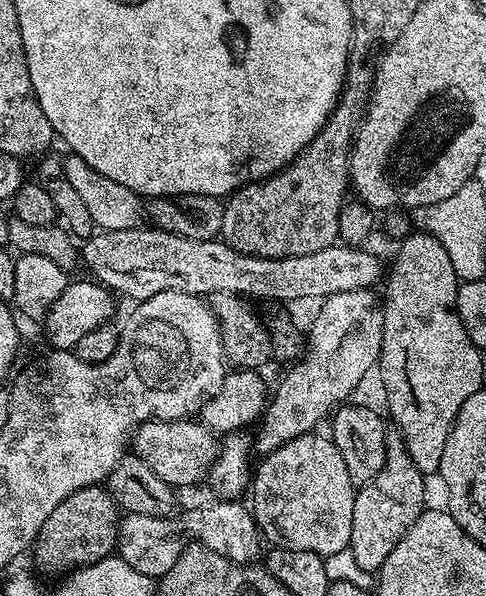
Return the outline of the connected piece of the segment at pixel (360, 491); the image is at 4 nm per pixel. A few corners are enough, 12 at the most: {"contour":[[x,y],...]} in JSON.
{"contour":[[387,431],[383,470],[356,489],[348,550],[380,570],[426,507],[423,473]]}

